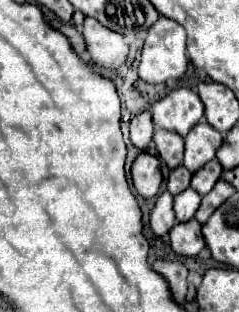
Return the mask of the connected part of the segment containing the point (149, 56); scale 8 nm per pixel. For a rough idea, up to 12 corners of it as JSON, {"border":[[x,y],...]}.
{"border":[[169,18],[149,28],[139,76],[179,80],[189,66],[185,30]]}

